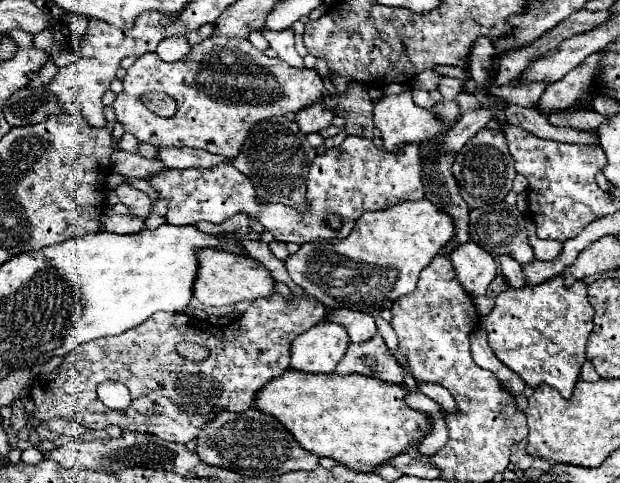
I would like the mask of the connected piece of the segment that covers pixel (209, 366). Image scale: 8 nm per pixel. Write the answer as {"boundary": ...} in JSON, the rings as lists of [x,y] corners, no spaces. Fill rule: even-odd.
{"boundary":[[[272,292],[268,298],[256,300],[238,320],[224,324],[224,328],[214,326],[208,320],[190,318],[186,314],[156,312],[140,326],[130,328],[128,332],[108,338],[96,338],[88,344],[82,344],[80,348],[66,354],[64,362],[52,374],[44,376],[42,380],[38,378],[34,382],[30,396],[36,404],[36,410],[30,416],[38,422],[48,422],[54,418],[70,418],[82,424],[84,428],[92,428],[92,430],[102,430],[114,424],[122,432],[142,432],[142,434],[158,436],[168,442],[188,444],[190,440],[198,438],[200,430],[208,424],[208,420],[214,420],[218,412],[244,412],[252,408],[256,400],[256,392],[264,384],[282,376],[288,370],[292,340],[298,334],[312,328],[314,324],[322,322],[322,316],[326,312],[322,302],[318,302],[310,294],[304,296],[292,294],[292,296],[294,296],[292,300],[286,300],[278,292]],[[178,342],[202,344],[210,350],[210,356],[200,364],[184,360],[182,356],[176,354]],[[106,380],[118,380],[128,386],[132,394],[132,404],[126,410],[110,410],[98,400],[96,386]]]}

